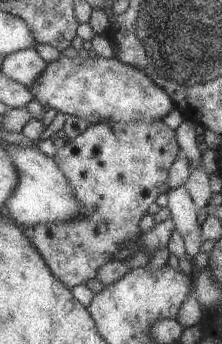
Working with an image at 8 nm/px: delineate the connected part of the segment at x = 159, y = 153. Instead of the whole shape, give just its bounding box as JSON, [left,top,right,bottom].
[29,120,183,287]

